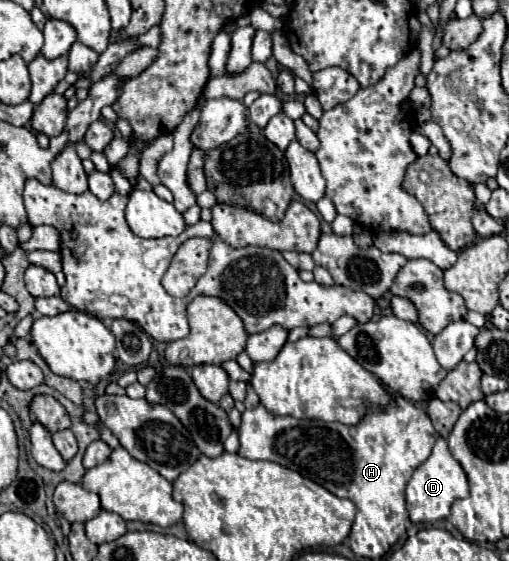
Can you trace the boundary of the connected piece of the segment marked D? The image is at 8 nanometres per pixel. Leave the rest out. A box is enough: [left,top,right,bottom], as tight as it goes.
[406,437,468,523]

